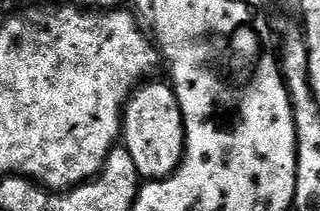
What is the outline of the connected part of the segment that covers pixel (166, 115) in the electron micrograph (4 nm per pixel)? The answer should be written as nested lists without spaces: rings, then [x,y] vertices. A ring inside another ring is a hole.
[[[154,81],[137,87],[122,112],[120,142],[126,147],[128,156],[132,156],[138,177],[142,180],[167,178],[169,174],[174,174],[182,162],[186,147],[184,116],[180,112],[174,88],[165,81]]]

